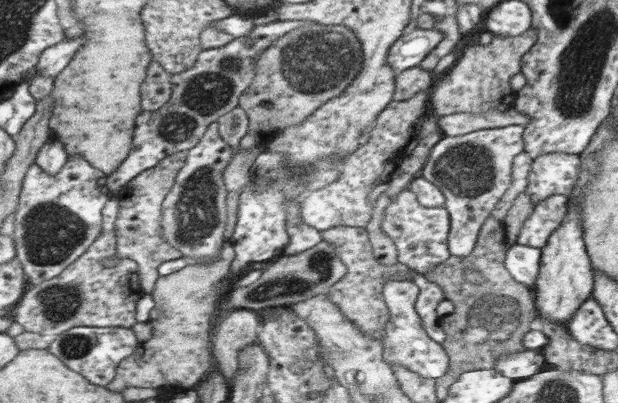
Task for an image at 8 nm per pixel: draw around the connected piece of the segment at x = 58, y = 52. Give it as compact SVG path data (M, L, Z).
M83 37L75 39L75 41L61 41L59 45L53 45L51 49L47 49L47 53L43 53L35 77L45 77L45 79L57 79L57 75L71 63L71 59L75 57L75 53L81 49L83 45Z

